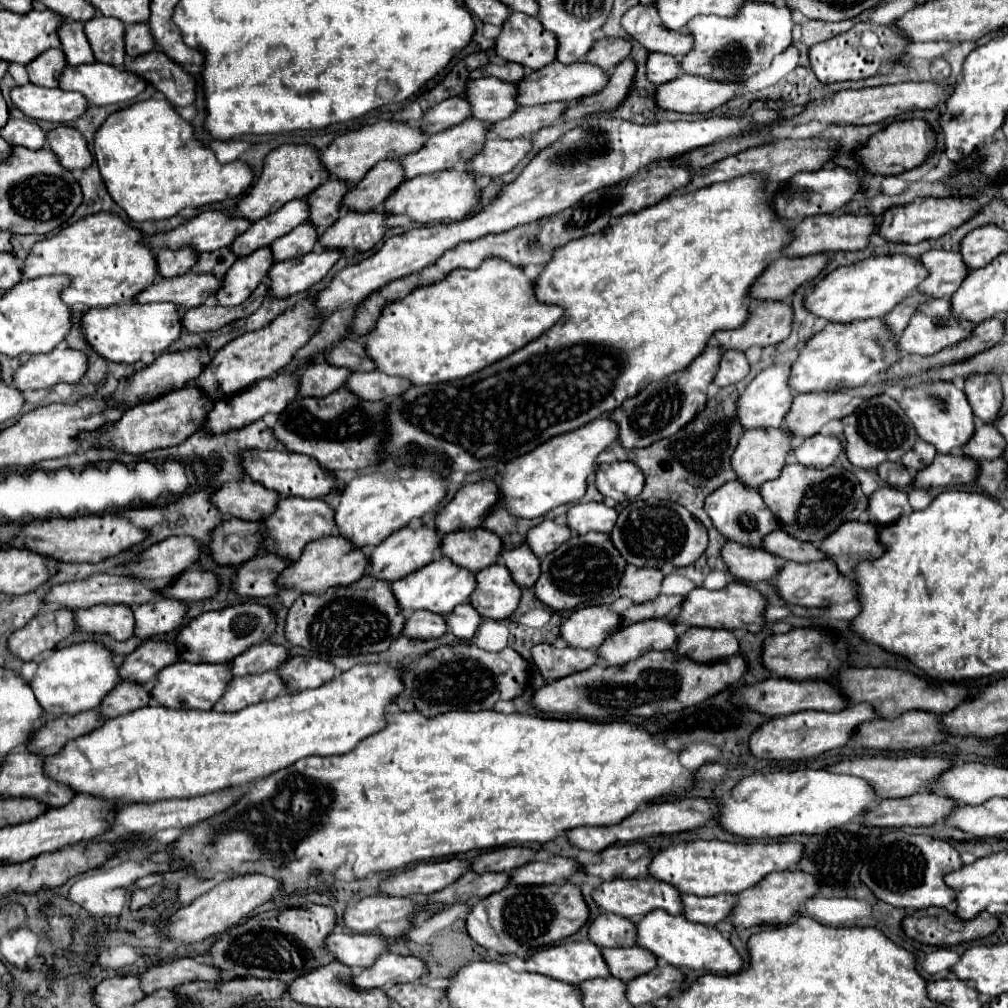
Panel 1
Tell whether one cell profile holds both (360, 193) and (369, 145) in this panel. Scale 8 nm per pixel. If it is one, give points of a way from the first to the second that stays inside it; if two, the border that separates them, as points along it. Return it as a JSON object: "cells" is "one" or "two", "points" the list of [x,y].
{"cells":"two","points":[[352,186],[358,184],[367,175],[367,172],[370,172],[371,168],[374,168],[379,162],[388,159],[400,160]]}

